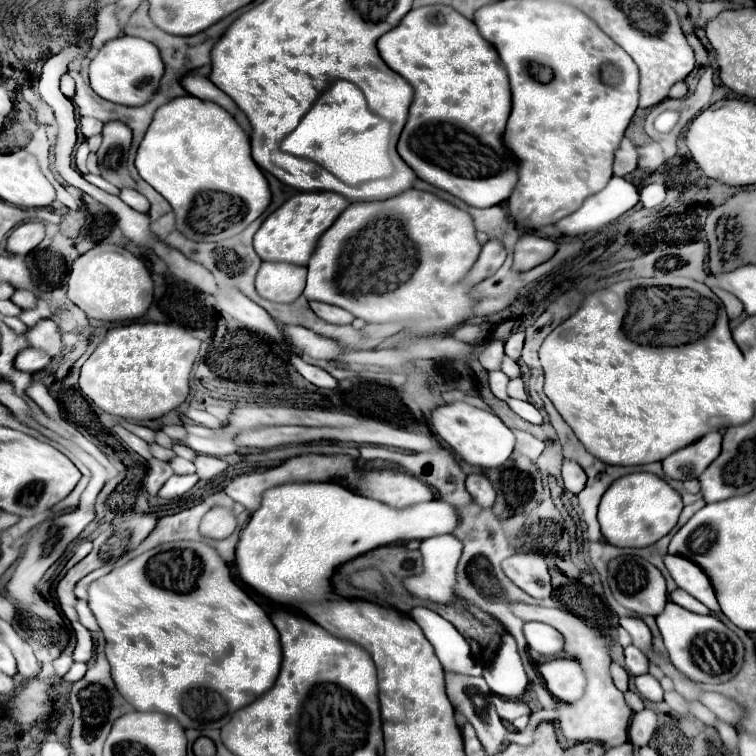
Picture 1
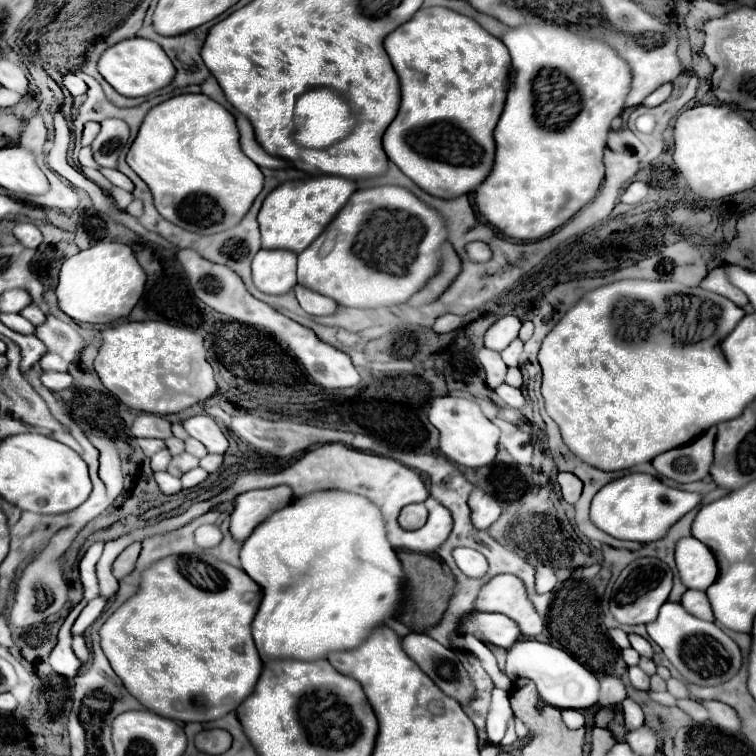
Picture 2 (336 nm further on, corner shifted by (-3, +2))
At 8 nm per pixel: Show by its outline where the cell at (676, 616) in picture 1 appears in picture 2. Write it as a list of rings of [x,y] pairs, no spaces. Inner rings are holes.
[[[665,602],[665,604],[661,606],[661,610],[659,610],[657,620],[651,622],[651,624],[647,624],[647,634],[649,634],[649,638],[663,650],[663,654],[665,654],[667,660],[679,670],[679,674],[681,674],[687,682],[691,682],[691,684],[705,684],[705,680],[703,680],[703,676],[695,674],[695,672],[683,662],[683,658],[681,658],[683,640],[689,638],[689,636],[713,636],[719,644],[723,644],[723,648],[725,648],[725,652],[727,652],[727,660],[729,660],[729,668],[725,668],[725,672],[723,672],[723,682],[731,680],[731,678],[737,674],[737,670],[741,668],[741,652],[739,652],[739,646],[737,646],[721,628],[717,628],[713,622],[705,622],[705,620],[693,618],[681,604]]]

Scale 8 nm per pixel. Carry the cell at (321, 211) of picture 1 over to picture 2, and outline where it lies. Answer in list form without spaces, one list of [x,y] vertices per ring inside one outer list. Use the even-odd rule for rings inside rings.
[[[313,176],[309,180],[293,180],[277,186],[263,200],[257,216],[261,228],[261,246],[283,248],[299,254],[321,234],[321,230],[325,230],[325,226],[335,218],[355,190],[355,182],[341,176]]]

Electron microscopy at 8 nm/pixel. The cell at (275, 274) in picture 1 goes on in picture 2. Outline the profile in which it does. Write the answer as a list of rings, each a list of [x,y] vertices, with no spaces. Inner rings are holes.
[[[259,250],[251,262],[253,282],[261,292],[287,294],[297,284],[297,254],[289,250]]]

